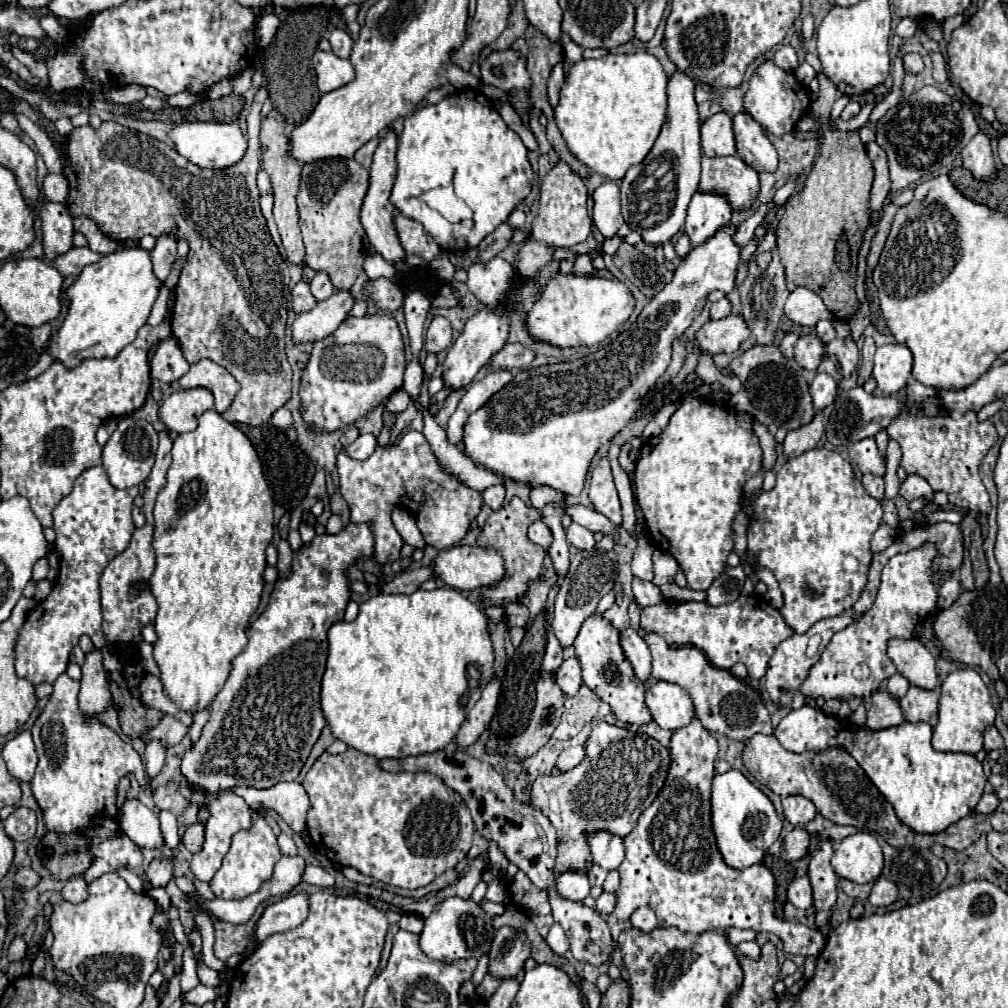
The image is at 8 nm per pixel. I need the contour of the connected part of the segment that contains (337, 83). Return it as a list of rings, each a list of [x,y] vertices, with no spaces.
[[[315,51],[313,63],[315,63],[315,73],[317,73],[317,87],[321,93],[335,91],[355,79],[353,65],[347,59],[337,57],[335,53]]]

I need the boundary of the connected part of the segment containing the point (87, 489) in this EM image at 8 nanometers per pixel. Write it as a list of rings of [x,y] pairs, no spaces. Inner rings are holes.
[[[89,467],[79,475],[73,491],[55,507],[53,529],[57,533],[55,547],[59,553],[59,577],[51,595],[41,601],[23,623],[15,651],[15,669],[21,677],[27,677],[35,685],[43,681],[53,683],[65,673],[69,653],[81,635],[89,635],[97,647],[103,647],[99,579],[107,563],[121,555],[131,541],[135,531],[131,509],[137,495],[137,487],[115,489],[103,467]]]

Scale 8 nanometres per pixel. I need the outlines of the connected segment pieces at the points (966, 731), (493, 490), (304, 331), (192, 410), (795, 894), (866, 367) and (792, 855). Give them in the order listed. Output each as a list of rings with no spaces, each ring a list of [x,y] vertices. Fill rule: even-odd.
[[[973,667],[951,671],[941,683],[939,723],[933,729],[933,749],[975,755],[983,749],[983,731],[993,725],[995,715],[997,711],[993,707],[991,693],[981,675]]]
[[[495,485],[483,491],[483,501],[485,505],[489,505],[493,511],[497,511],[499,507],[503,507],[505,501],[505,487],[503,485]]]
[[[347,289],[335,291],[329,299],[319,301],[311,311],[301,313],[293,323],[293,339],[299,343],[329,337],[347,317],[355,303],[353,293]]]
[[[183,389],[171,393],[159,407],[159,419],[173,433],[187,433],[197,427],[199,415],[213,407],[213,395],[203,389]]]
[[[797,877],[793,879],[793,883],[787,889],[787,899],[797,907],[797,909],[809,909],[813,905],[813,897],[811,897],[811,885],[809,885],[809,877]]]
[[[865,339],[863,351],[861,351],[861,367],[859,367],[859,385],[863,385],[873,371],[873,355],[875,355],[875,343],[873,339]]]
[[[795,827],[791,833],[785,835],[781,857],[789,863],[803,859],[809,851],[809,843],[811,843],[811,835],[803,827]]]

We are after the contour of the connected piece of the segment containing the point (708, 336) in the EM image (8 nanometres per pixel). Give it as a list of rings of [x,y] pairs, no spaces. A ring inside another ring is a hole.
[[[729,315],[719,321],[709,321],[697,331],[695,351],[709,355],[735,353],[749,335],[747,321],[741,315]]]

